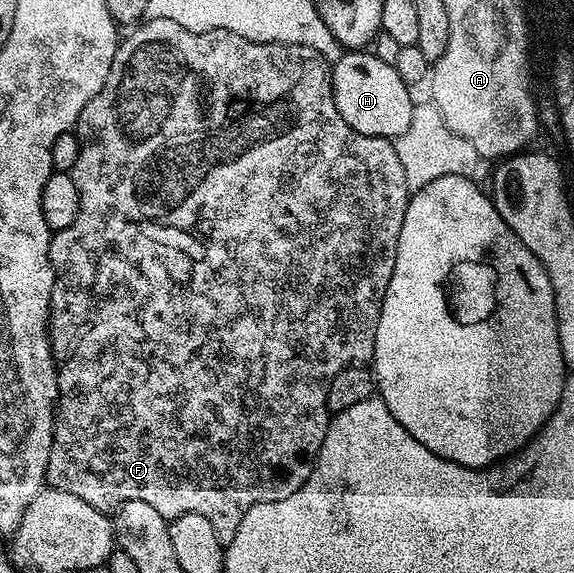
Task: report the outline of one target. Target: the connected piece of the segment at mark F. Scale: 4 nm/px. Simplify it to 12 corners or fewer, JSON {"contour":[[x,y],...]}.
{"contour":[[147,18],[52,233],[45,482],[309,480],[409,191],[313,48]]}

